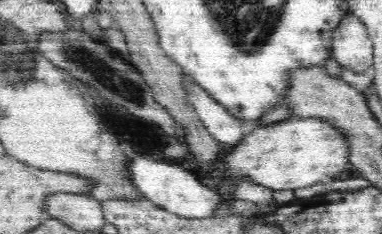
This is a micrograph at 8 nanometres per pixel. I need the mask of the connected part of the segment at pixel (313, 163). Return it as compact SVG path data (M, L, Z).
M290 118L266 126L258 126L247 135L238 147L229 150L224 158L223 184L237 186L241 180L248 180L273 190L295 190L323 182L325 176L337 176L347 166L348 144L345 137L328 121L321 118Z

